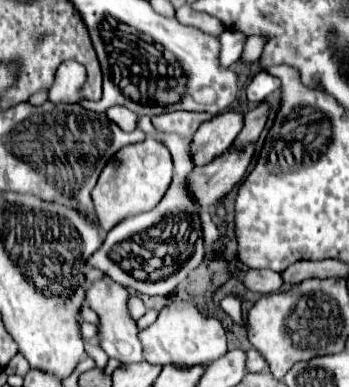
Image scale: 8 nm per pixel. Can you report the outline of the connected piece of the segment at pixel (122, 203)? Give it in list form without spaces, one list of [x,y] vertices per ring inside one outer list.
[[[147,137],[141,143],[121,147],[103,167],[99,181],[91,191],[91,199],[99,217],[101,235],[105,235],[111,227],[115,227],[117,223],[121,223],[131,215],[151,211],[163,199],[165,191],[171,185],[171,179],[173,179],[173,161],[169,149],[163,143],[155,141],[153,137]]]

